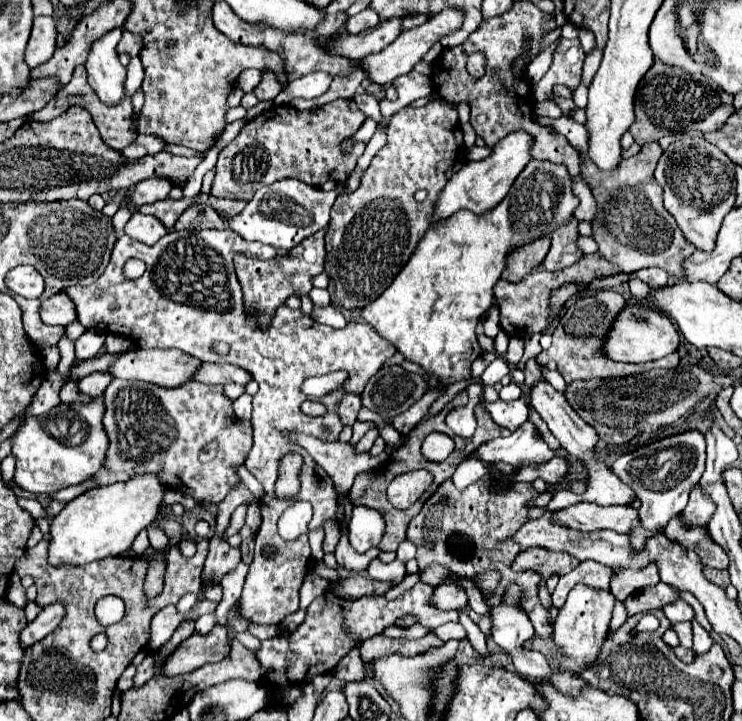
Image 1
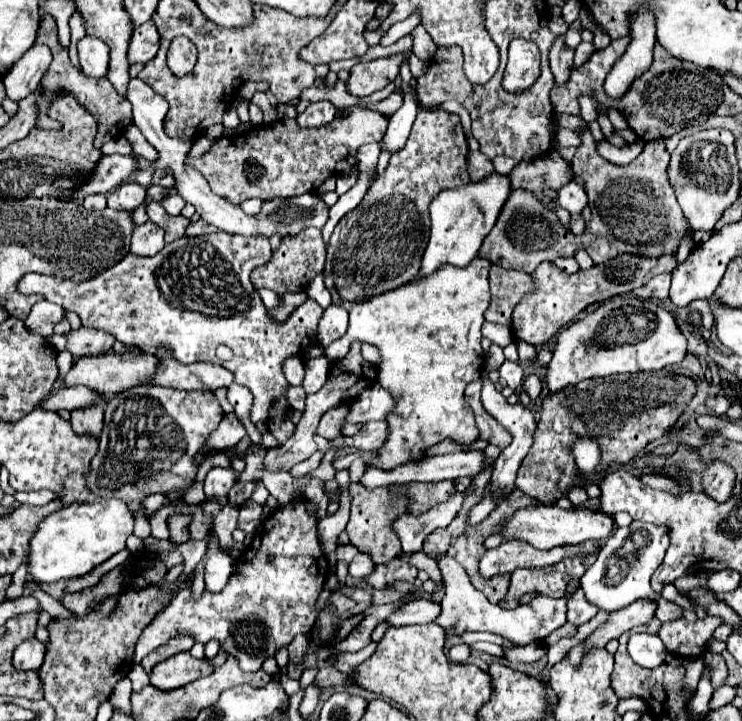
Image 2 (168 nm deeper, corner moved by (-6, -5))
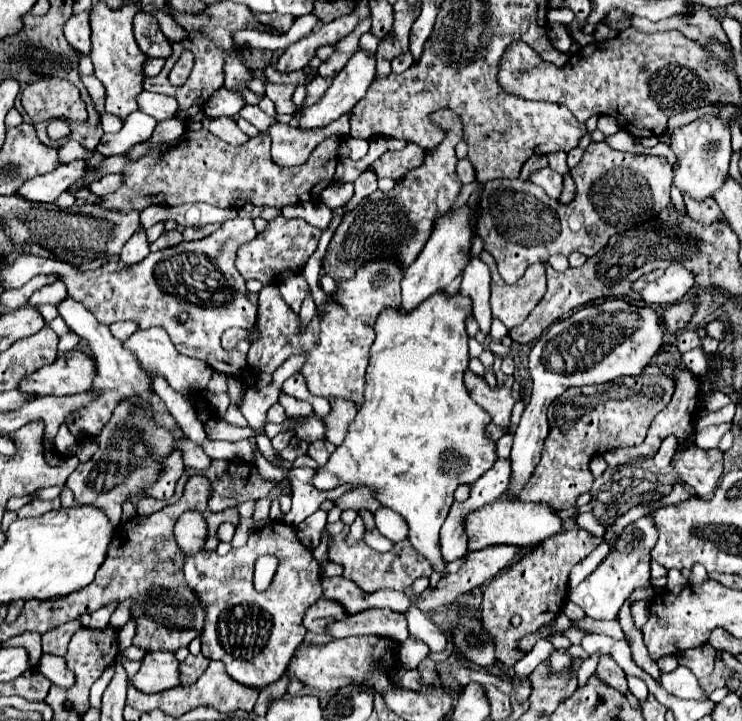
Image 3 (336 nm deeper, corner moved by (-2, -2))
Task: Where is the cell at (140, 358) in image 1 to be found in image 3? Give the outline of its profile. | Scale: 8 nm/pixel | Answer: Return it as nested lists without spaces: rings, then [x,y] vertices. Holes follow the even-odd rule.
[[[70,351],[70,353],[62,353],[48,367],[42,367],[40,371],[26,375],[20,381],[18,391],[38,397],[78,395],[90,391],[94,375],[96,375],[94,361],[86,353]]]

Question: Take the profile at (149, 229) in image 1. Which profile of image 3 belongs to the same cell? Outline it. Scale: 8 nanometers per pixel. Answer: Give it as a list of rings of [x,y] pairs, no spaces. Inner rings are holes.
[[[140,229],[138,233],[134,233],[128,243],[122,247],[122,253],[120,253],[120,261],[126,263],[126,265],[134,265],[134,263],[140,263],[146,255],[150,253],[150,245],[146,241],[146,233],[144,229]]]

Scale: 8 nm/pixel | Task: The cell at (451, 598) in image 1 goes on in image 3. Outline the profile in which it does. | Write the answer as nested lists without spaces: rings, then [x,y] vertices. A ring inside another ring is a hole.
[[[368,609],[356,615],[346,615],[340,623],[330,623],[326,635],[334,639],[344,639],[350,635],[382,635],[396,641],[406,641],[406,615],[384,609]]]

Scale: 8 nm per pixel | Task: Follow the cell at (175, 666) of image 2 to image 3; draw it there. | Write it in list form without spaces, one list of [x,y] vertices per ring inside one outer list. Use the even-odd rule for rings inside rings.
[[[168,651],[146,653],[138,673],[128,677],[128,681],[142,693],[160,693],[172,689],[180,685],[178,661]]]

